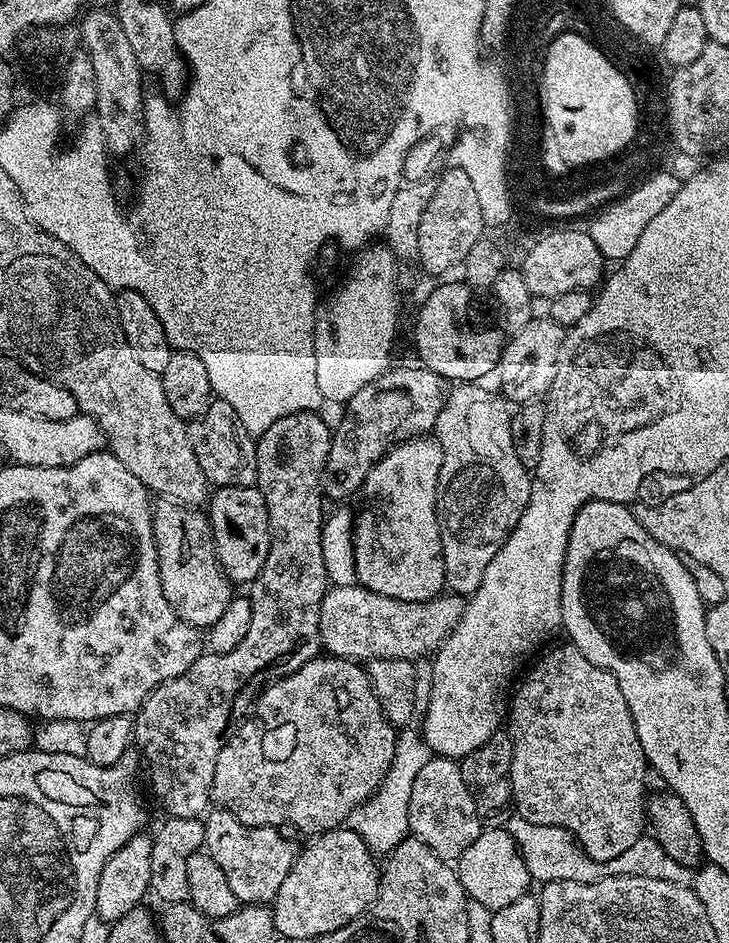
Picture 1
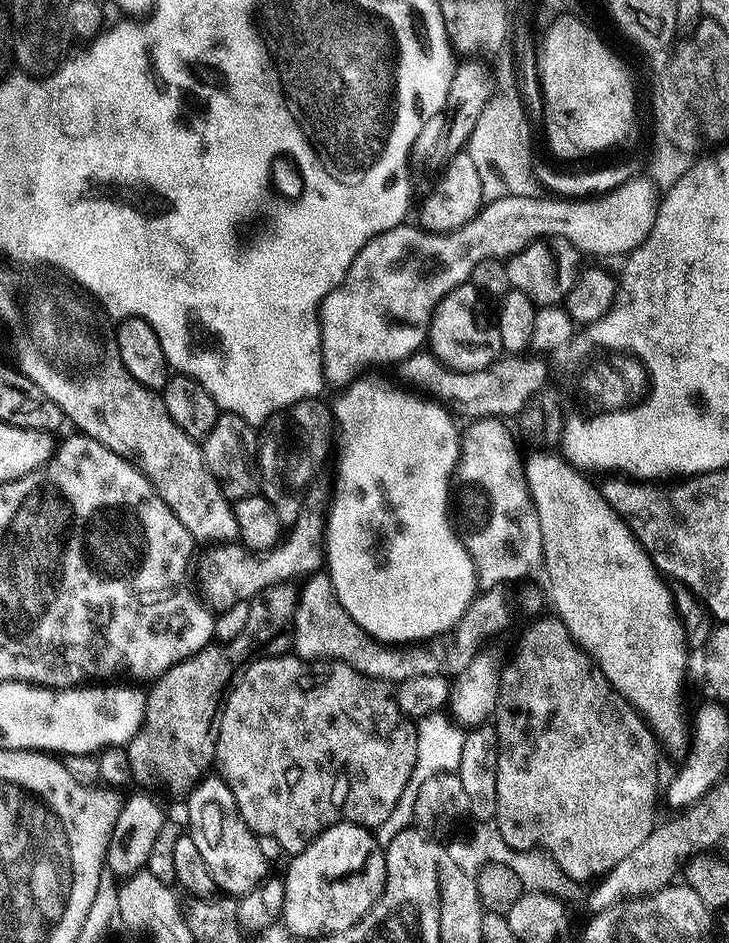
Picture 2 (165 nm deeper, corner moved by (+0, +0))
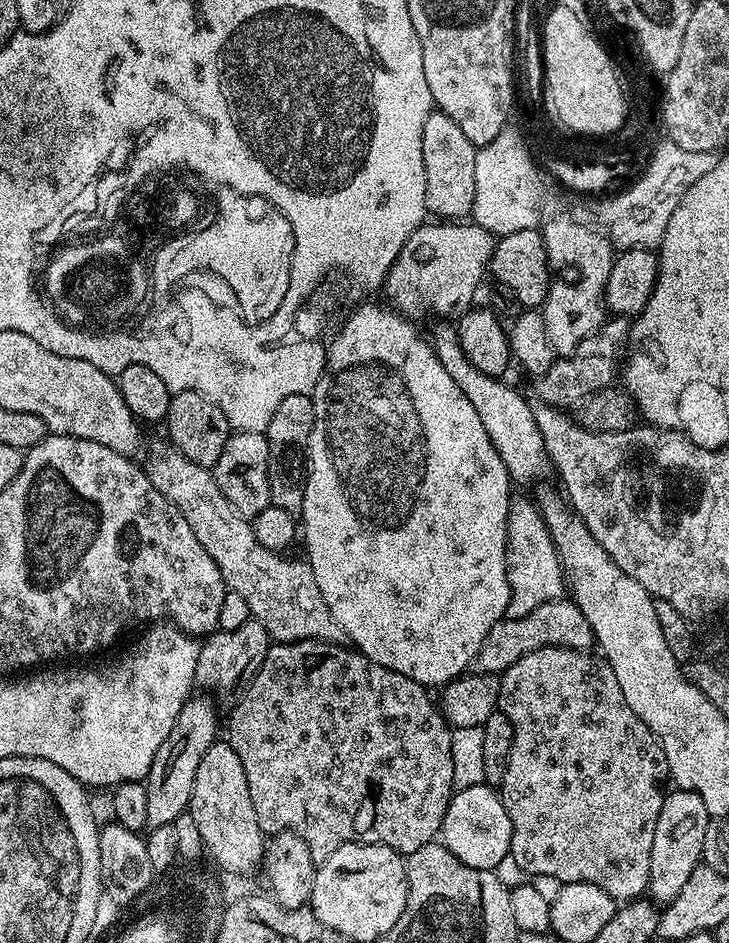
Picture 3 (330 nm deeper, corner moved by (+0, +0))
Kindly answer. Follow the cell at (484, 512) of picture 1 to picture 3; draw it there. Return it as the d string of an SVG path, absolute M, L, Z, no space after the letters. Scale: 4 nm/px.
M513 499L508 511L506 570L512 602L508 605L507 615L512 618L526 616L546 602L561 599L566 592L564 567L560 565L560 556L556 553L544 517L541 516L539 507L531 499L528 500Z

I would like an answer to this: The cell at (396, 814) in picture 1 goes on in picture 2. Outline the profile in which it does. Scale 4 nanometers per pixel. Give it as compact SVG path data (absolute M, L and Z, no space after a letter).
M445 711L432 712L429 715L419 717L416 727L416 737L418 738L418 758L415 762L415 768L412 771L410 782L403 791L403 796L398 800L390 817L386 821L375 827L374 835L382 846L386 846L392 841L398 833L406 827L409 827L414 821L414 802L417 801L418 790L426 778L434 777L438 773L459 771L462 760L462 744L464 742L465 731L451 720L451 717Z

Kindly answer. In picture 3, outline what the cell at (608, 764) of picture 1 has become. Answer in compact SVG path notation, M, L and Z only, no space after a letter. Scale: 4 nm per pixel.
M539 648L514 662L500 676L500 706L499 711L510 718L510 726L514 726L514 746L510 746L510 762L506 766L506 778L499 785L500 797L504 800L506 814L510 814L512 827L512 851L514 862L529 877L549 876L560 881L561 884L586 882L606 890L606 894L617 902L628 902L643 897L648 887L650 874L650 854L654 845L654 830L658 823L658 816L662 811L662 804L666 795L663 788L664 780L669 779L668 763L662 746L657 742L655 734L626 706L626 698L622 698L622 686L618 686L618 678L614 678L614 670L607 660L599 655L588 656L587 651L579 652L573 648Z

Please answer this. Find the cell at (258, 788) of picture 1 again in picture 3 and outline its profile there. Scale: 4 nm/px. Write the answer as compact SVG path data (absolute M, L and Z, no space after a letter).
M300 640L296 644L273 643L262 666L251 677L250 683L235 701L236 709L228 720L228 736L226 736L226 742L234 750L234 754L242 758L242 770L246 770L246 786L250 790L250 802L254 802L254 814L258 814L258 826L265 834L278 832L298 834L298 838L302 838L302 842L310 846L310 854L317 866L326 862L326 858L330 858L330 854L334 854L338 846L353 842L390 846L401 854L411 854L414 850L433 843L440 836L448 802L452 799L454 791L452 783L454 767L451 758L453 729L444 719L441 709L434 700L428 697L428 692L429 689L425 685L406 678L406 674L398 674L386 666L378 666L378 662L366 658L352 646L330 644L323 640Z

